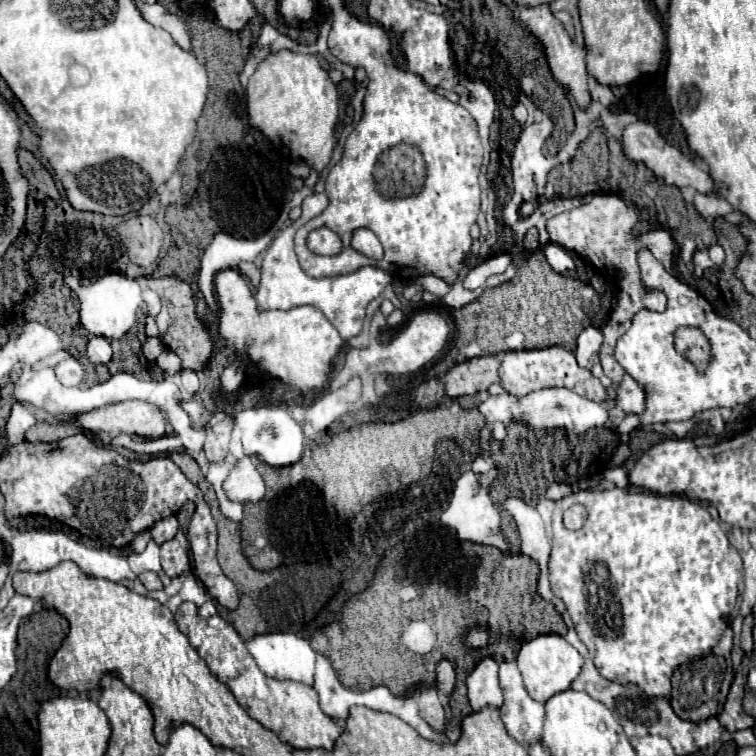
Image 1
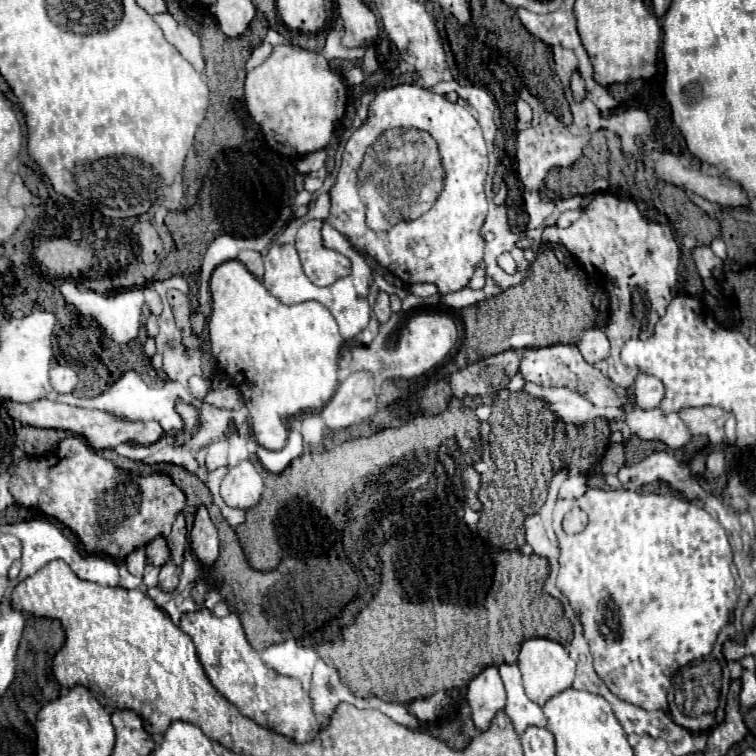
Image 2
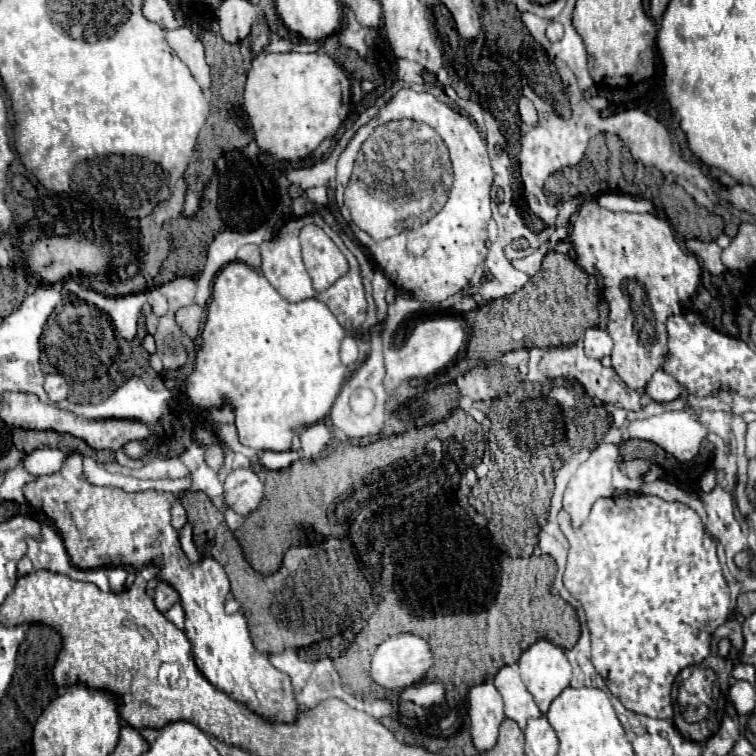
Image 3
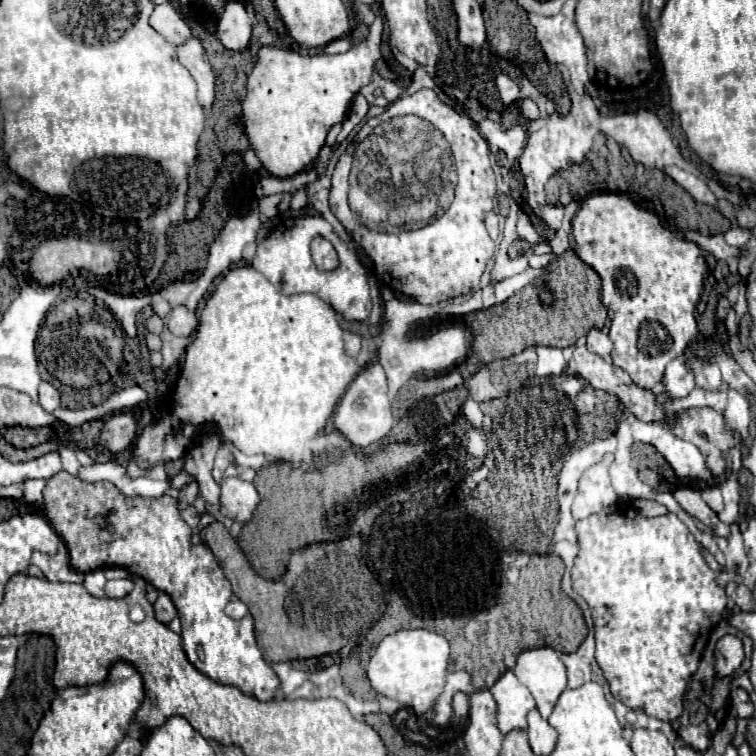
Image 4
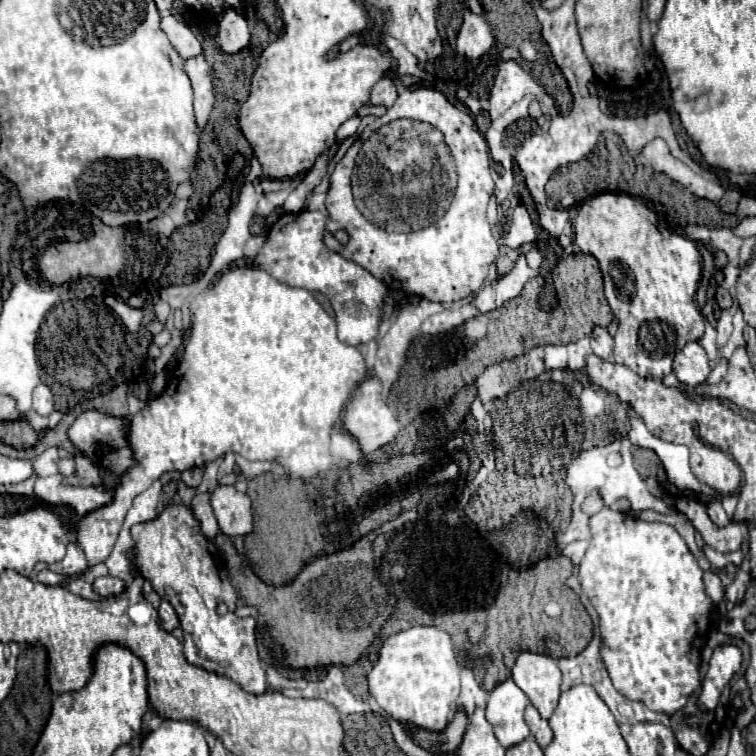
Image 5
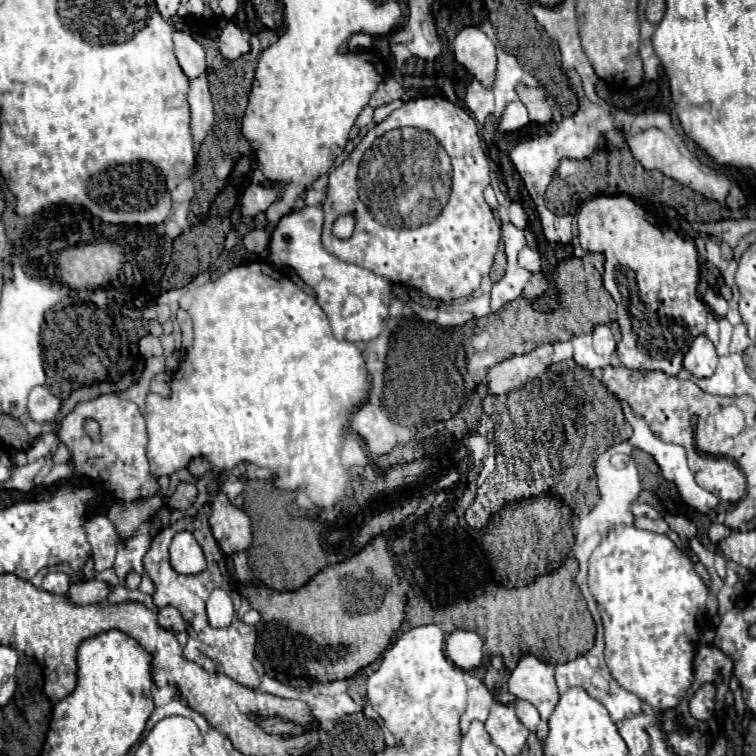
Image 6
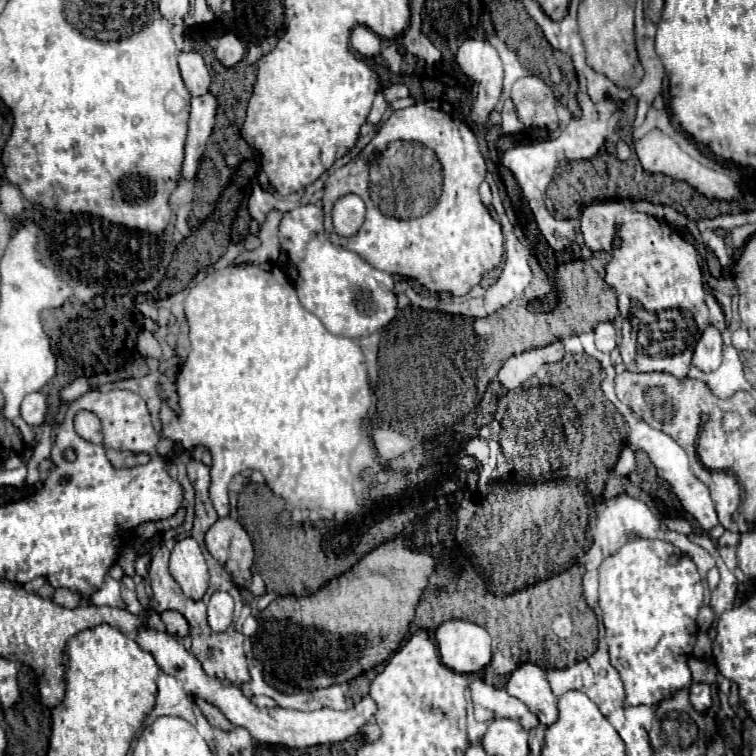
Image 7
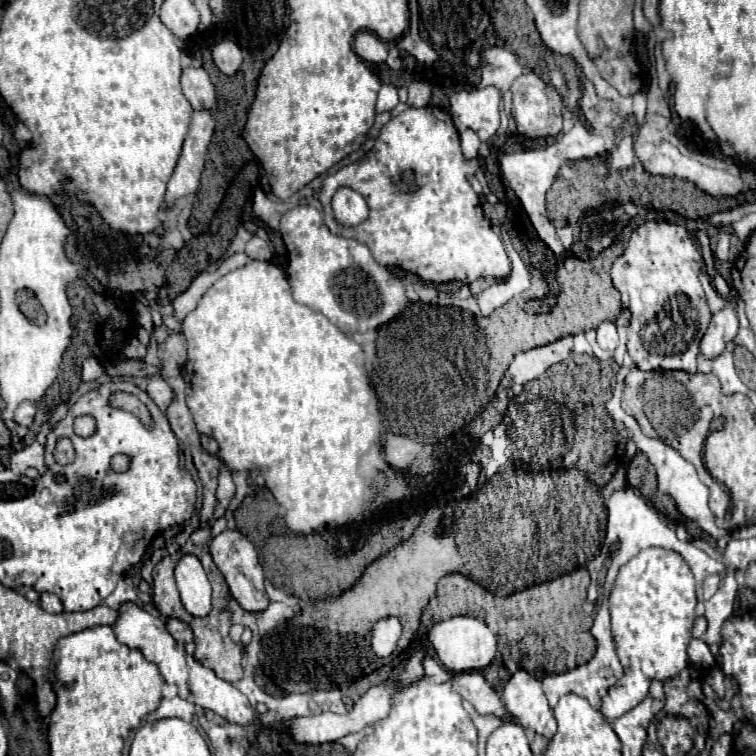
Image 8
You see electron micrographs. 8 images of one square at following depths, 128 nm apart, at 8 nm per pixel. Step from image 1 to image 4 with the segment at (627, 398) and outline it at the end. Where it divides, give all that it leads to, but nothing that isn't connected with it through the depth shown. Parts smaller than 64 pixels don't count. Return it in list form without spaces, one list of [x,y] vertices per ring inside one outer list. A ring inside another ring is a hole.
[[[674,358],[666,366],[664,374],[664,386],[672,398],[682,398],[688,396],[694,390],[694,372],[688,366],[686,358]]]

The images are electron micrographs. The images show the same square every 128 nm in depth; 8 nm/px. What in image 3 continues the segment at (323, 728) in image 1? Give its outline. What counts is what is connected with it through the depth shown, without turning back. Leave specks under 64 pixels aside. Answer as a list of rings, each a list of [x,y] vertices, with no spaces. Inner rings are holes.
[[[70,454],[60,472],[40,476],[36,482],[26,484],[24,494],[34,508],[44,510],[56,524],[76,568],[134,566],[142,570],[148,564],[158,566],[160,572],[156,578],[170,584],[180,594],[180,604],[186,614],[184,634],[192,644],[198,670],[216,688],[270,722],[292,722],[296,718],[298,706],[290,678],[270,664],[268,654],[254,648],[244,615],[224,612],[224,600],[230,592],[224,568],[214,558],[190,562],[182,552],[178,534],[170,524],[170,506],[176,500],[174,494],[158,494],[152,490],[128,494],[120,488],[90,484],[82,476],[80,454]],[[108,528],[112,528],[112,540],[120,544],[120,552],[108,552]]]

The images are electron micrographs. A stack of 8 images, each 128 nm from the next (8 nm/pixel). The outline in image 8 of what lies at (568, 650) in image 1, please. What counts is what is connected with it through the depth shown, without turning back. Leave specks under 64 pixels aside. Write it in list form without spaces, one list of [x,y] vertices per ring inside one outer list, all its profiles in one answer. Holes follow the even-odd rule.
[[[518,670],[506,684],[502,694],[504,708],[508,712],[508,722],[520,724],[540,736],[552,738],[556,732],[556,720],[548,700],[540,688],[540,682],[528,672]]]

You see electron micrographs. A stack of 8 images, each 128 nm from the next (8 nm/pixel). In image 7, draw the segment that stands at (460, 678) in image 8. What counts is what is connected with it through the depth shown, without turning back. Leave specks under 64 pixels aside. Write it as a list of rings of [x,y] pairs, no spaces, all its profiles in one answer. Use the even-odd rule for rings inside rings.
[[[474,678],[470,682],[472,702],[474,702],[474,716],[480,722],[490,722],[496,718],[510,718],[520,722],[526,730],[536,728],[536,716],[518,700],[506,694],[506,690],[498,690],[486,684],[482,678]]]

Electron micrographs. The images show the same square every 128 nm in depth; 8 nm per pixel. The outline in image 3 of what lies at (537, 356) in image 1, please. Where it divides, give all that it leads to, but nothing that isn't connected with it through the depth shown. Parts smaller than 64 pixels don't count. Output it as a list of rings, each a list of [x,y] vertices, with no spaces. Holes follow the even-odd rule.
[[[578,342],[578,344],[572,344],[572,346],[568,346],[568,348],[548,348],[546,354],[544,354],[542,360],[540,360],[540,370],[542,370],[548,378],[560,378],[560,376],[564,376],[564,378],[570,378],[570,380],[578,380],[578,382],[586,388],[586,394],[588,394],[588,396],[592,396],[592,398],[596,396],[596,398],[600,398],[600,400],[606,402],[606,404],[616,404],[616,406],[620,406],[620,408],[624,408],[624,410],[634,410],[634,412],[642,410],[640,398],[636,396],[638,392],[630,390],[630,388],[616,376],[616,372],[614,372],[612,368],[602,366],[600,360],[588,358],[588,356],[584,354],[584,348],[582,348],[580,342]]]

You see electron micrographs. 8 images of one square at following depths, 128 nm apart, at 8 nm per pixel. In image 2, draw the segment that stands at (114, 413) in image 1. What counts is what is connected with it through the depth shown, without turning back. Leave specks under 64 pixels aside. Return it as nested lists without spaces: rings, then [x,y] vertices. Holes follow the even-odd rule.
[[[6,400],[4,408],[14,420],[18,420],[24,426],[68,430],[68,432],[72,432],[76,436],[84,436],[88,440],[88,444],[92,448],[96,448],[96,450],[116,448],[118,444],[124,444],[124,442],[136,442],[136,444],[142,444],[142,446],[150,446],[164,434],[160,424],[154,422],[154,420],[150,420],[150,422],[132,422],[132,420],[118,418],[118,416],[112,416],[112,414],[106,414],[106,412],[100,412],[100,410],[74,408],[74,406],[50,402],[50,400],[36,400],[36,402],[28,402],[28,404]]]

